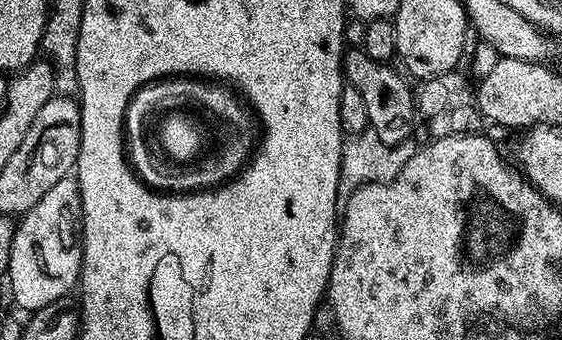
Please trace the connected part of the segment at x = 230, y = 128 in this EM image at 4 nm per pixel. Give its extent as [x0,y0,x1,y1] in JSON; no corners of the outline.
[121,76,259,194]

